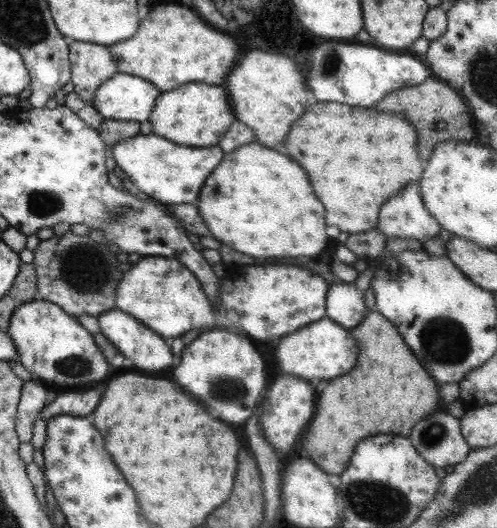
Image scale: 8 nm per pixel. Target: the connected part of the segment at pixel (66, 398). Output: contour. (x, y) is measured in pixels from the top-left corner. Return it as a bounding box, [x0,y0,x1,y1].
[37,386,100,420]

